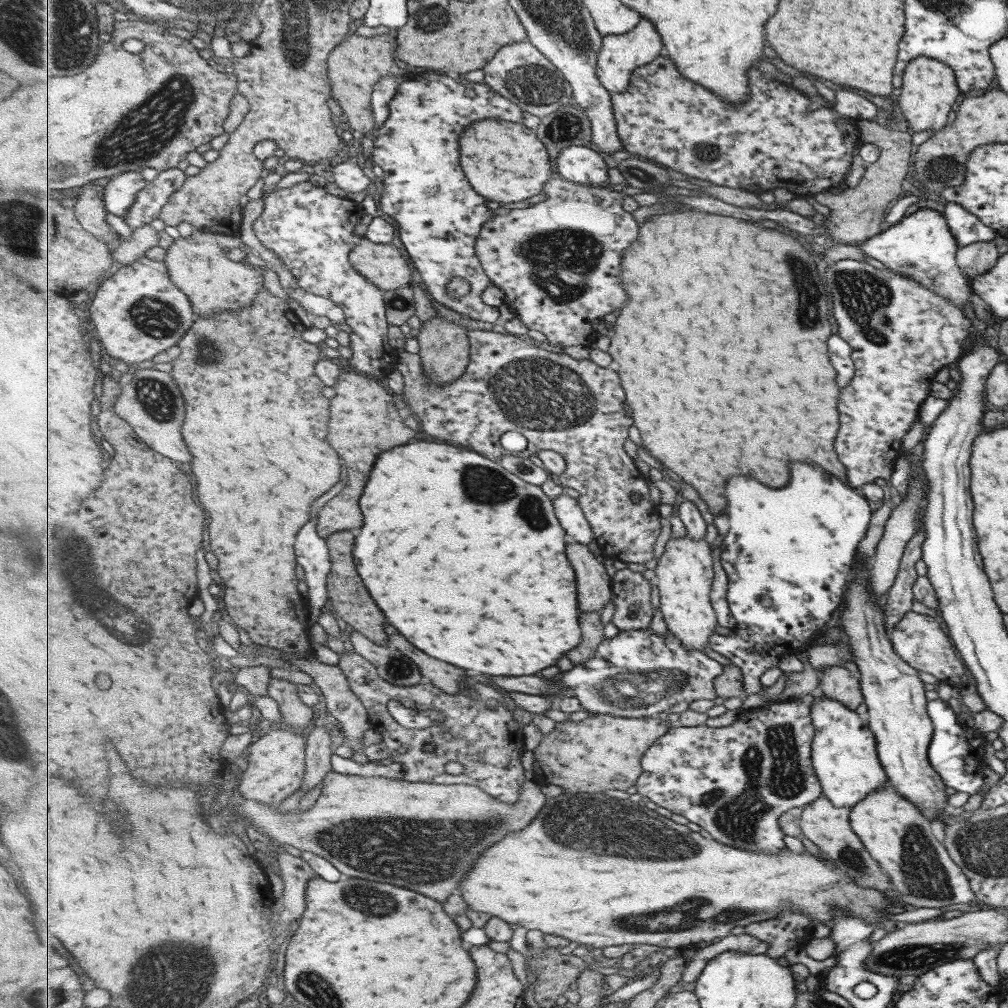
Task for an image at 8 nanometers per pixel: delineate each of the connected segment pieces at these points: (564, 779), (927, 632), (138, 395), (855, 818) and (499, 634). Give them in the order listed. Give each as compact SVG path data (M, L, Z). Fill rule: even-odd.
M596 714L582 721L563 721L558 723L554 733L543 737L539 746L534 750L536 767L535 779L546 788L558 786L566 788L566 792L609 792L626 791L637 786L645 765L642 760L646 752L654 746L658 739L668 734L672 728L672 720L664 715L630 718L607 714Z
M914 611L904 614L904 618L889 632L890 642L894 652L900 656L904 663L917 671L928 672L949 685L959 688L974 685L972 674L965 666L963 658L957 654L957 650L949 637L942 621L926 614Z
M144 369L134 373L134 380L128 383L117 403L118 415L128 420L138 436L153 450L180 464L192 462L194 454L184 440L184 426L188 404L180 384L172 372L157 369Z
M886 782L884 788L872 792L870 796L852 807L851 812L853 831L861 837L871 857L887 873L891 881L889 891L896 898L895 904L912 905L910 908L909 906L903 906L907 911L916 908L942 909L953 904L972 904L975 901L974 892L972 892L965 874L962 874L961 869L951 859L942 843L934 837L932 829L930 829L932 821L920 812L910 800L902 798L890 782Z
M416 442L402 448L394 448L382 454L378 460L378 468L374 468L374 476L370 480L370 488L366 488L366 496L362 498L362 510L366 512L366 528L358 536L358 566L362 568L362 576L368 588L374 592L378 604L390 622L408 636L420 650L440 658L444 662L456 664L460 668L478 670L482 674L492 676L530 676L538 674L550 666L556 666L568 652L582 644L582 626L580 626L580 600L578 600L578 580L576 570L568 558L568 542L570 538L565 526L558 517L555 500L550 498L538 485L530 484L521 476L506 470L500 461L491 460L470 448L447 444L446 442Z

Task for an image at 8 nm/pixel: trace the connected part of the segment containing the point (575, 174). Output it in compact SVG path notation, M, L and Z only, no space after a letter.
M590 147L566 148L555 164L557 174L571 182L596 187L610 185L610 166L606 158Z

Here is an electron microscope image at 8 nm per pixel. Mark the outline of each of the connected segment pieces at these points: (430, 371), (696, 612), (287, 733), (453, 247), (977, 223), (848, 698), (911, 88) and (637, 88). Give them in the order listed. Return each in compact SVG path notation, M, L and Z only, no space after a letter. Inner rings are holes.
M442 317L426 322L420 330L417 340L420 342L420 354L423 357L426 374L432 376L436 384L451 384L466 374L470 366L470 348L472 340L468 336L468 328L464 328Z
M690 536L670 539L659 559L655 583L661 593L661 610L668 629L672 630L688 650L706 650L718 630L718 613L714 608L712 592L716 580L711 545L705 540L696 542Z
M290 729L271 730L268 734L257 736L249 746L250 755L248 758L248 768L244 772L238 774L240 780L238 791L240 791L242 798L258 800L260 803L279 806L279 804L284 802L286 798L290 798L292 794L296 794L296 792L298 792L304 785L306 770L308 770L308 746L308 737L304 737L302 733Z
M420 67L408 70L406 80L400 85L390 109L392 114L380 129L373 151L375 162L382 165L386 172L386 178L380 183L382 210L385 215L393 217L398 222L401 240L433 298L474 320L491 322L498 326L502 323L500 308L484 302L484 292L492 288L495 281L490 278L481 257L478 256L478 239L485 225L494 220L496 211L488 206L489 198L482 196L470 184L470 178L462 166L460 140L462 134L468 130L468 126L478 120L500 118L522 123L526 111L486 81L480 83L478 80L470 80L470 76L466 76L466 73ZM454 277L468 279L471 286L470 293L460 298L452 298L448 294L448 289Z
M946 202L945 218L960 247L970 246L976 242L993 242L995 230L987 227L978 216L970 214L956 202Z
M845 667L826 668L819 676L823 696L841 701L854 711L863 702L859 679Z
M919 57L910 60L906 65L901 94L895 99L895 106L899 116L910 122L914 131L933 130L939 131L947 124L948 114L952 104L960 96L960 88L956 86L956 76L950 66L934 59Z
M668 54L634 72L632 84L622 94L613 93L618 133L630 153L671 167L690 177L708 180L712 184L774 192L776 188L792 190L798 196L816 196L822 190L844 182L852 164L852 150L858 140L854 119L842 118L833 106L808 111L810 98L788 84L776 82L764 72L750 72L752 98L744 104L730 104L706 86L686 78Z

